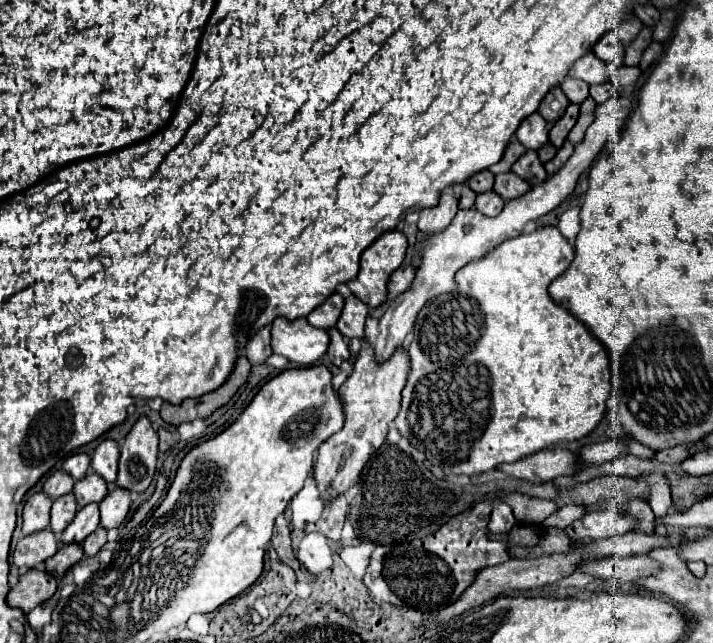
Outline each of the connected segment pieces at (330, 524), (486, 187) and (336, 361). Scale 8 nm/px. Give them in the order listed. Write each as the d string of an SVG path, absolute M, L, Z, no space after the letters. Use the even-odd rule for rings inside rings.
M339 495L337 499L333 499L325 511L321 513L319 521L315 523L309 523L305 527L305 533L311 533L311 531L319 531L323 533L325 537L333 539L333 541L339 541L341 537L341 529L343 529L343 523L345 523L345 515L347 515L347 501L345 501L345 495Z
M481 171L481 173L475 173L467 185L475 191L475 193L487 193L487 191L493 191L493 173L491 171Z
M329 329L329 337L331 337L331 343L329 343L329 351L327 351L327 357L333 365L341 367L343 361L347 361L351 357L349 353L349 347L343 339L343 335L337 331L337 329Z

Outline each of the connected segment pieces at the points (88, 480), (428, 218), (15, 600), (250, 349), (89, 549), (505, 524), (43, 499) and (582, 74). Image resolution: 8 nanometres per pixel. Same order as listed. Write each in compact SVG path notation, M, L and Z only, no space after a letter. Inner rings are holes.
M89 471L85 475L85 479L77 481L75 487L73 487L73 495L77 499L77 507L85 507L89 503L101 503L107 493L109 493L107 483L101 481L101 477L97 477L93 471Z
M451 189L443 191L437 207L419 211L419 215L421 215L421 219L417 223L419 231L425 233L425 235L433 235L433 233L445 231L451 225L451 221L453 221L457 211L459 211L459 207L457 207L457 199L455 199L453 191Z
M29 569L21 575L17 587L7 595L7 605L21 609L23 613L33 611L37 605L43 605L57 591L57 579L43 569Z
M267 325L265 329L261 329L259 333L255 333L247 347L245 347L245 357L253 363L253 365L261 365L267 361L267 357L271 357L271 327Z
M99 527L97 531L93 531L85 541L83 541L83 553L85 557L93 557L99 553L99 549L107 543L107 531L103 527Z
M499 503L493 505L493 513L491 513L491 521L489 521L489 531L491 533L505 533L515 525L515 517L513 511L507 503Z
M41 491L27 499L23 507L23 535L31 535L49 527L51 499Z
M587 53L571 67L569 77L581 79L587 85L603 85L603 83L607 83L607 65L603 61L599 61L593 53Z

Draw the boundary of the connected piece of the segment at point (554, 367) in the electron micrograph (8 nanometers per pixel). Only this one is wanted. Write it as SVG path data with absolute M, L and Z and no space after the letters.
M541 227L541 229L535 229L533 233L519 235L519 237L503 241L497 249L487 253L487 257L463 267L457 273L457 289L435 297L433 301L429 301L421 309L421 313L415 321L415 339L409 347L409 363L411 363L409 365L409 377L407 377L407 385L403 389L401 411L395 417L395 427L399 429L399 433L403 437L409 439L411 445L433 453L441 461L445 477L451 477L451 475L477 477L477 475L483 475L487 471L493 471L501 463L515 463L519 459L527 457L527 455L533 455L541 449L547 449L553 443L581 439L583 435L591 433L595 429L595 425L601 421L601 417L605 413L605 407L607 407L607 399L611 395L609 353L597 339L593 339L593 335L589 333L589 329L583 323L579 323L563 307L555 305L551 301L551 297L547 295L549 283L555 277L559 277L571 265L571 261L573 261L573 247L559 233L559 229L557 227Z

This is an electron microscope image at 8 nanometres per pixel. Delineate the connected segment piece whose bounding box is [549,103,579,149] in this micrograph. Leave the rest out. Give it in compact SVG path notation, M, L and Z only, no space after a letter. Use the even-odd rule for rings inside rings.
M569 105L567 107L567 111L565 111L565 115L557 121L557 123L553 123L553 129L549 131L549 141L559 149L561 145L563 145L563 141L567 139L567 135L569 135L569 129L575 125L575 121L577 121L577 117L579 117L579 105Z

